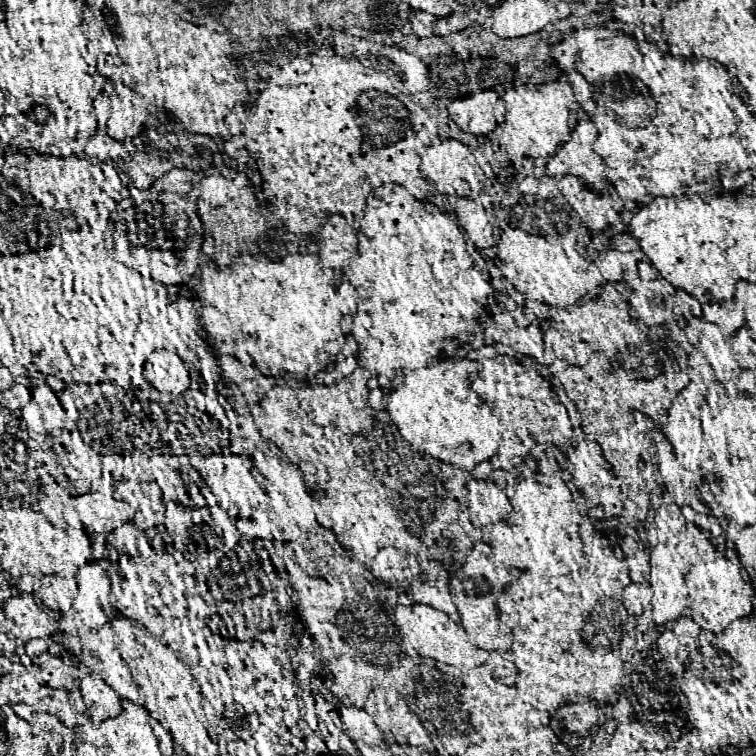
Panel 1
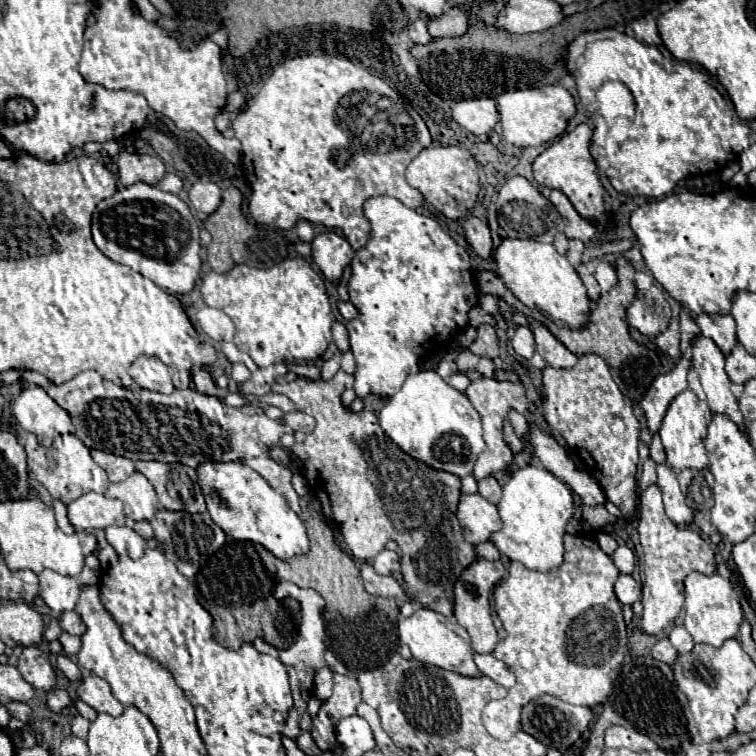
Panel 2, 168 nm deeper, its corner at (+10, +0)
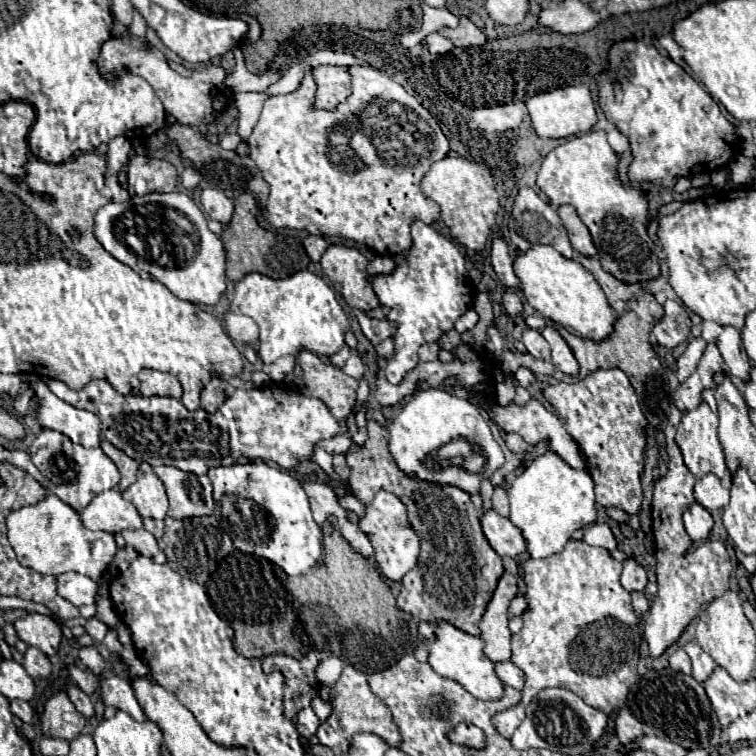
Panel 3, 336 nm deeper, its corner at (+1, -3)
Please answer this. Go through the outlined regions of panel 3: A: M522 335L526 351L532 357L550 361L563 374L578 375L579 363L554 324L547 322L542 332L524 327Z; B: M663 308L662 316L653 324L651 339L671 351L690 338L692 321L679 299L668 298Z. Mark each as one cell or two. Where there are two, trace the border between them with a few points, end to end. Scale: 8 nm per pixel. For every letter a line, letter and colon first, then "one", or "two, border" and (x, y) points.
A: two, border (542, 332), (543, 338), (549, 345), (550, 360)
B: one

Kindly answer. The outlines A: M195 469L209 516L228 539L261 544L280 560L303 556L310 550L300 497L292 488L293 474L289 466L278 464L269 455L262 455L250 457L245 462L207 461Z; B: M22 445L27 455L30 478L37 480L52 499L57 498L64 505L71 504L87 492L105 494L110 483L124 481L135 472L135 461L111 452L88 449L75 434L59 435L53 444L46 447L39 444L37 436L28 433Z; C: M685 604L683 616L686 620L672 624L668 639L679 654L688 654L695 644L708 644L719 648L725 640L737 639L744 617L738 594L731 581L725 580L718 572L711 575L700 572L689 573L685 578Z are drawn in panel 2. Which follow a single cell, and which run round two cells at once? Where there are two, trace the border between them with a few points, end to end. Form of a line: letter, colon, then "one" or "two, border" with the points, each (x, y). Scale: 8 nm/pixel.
A: two, border (244, 463), (257, 471), (275, 487), (284, 496), (289, 506), (300, 515)
B: two, border (91, 449), (91, 457), (103, 469), (111, 482)
C: two, border (682, 623), (688, 633), (695, 643)

